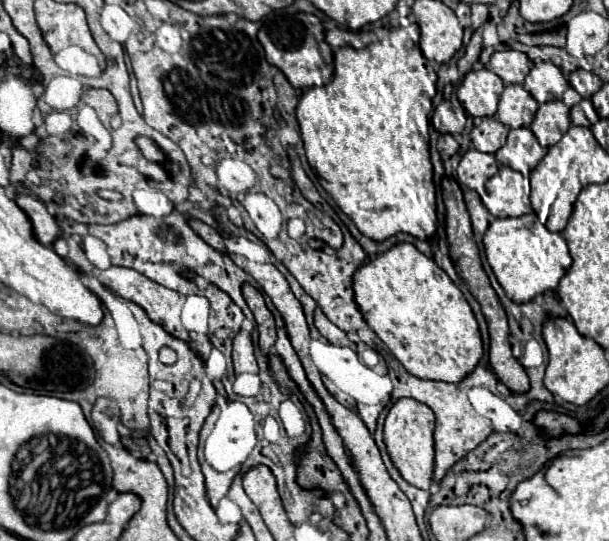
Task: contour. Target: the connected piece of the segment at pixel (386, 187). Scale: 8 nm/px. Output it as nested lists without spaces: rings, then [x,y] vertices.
[[[416,24],[408,27],[394,27],[389,38],[371,44],[363,50],[355,50],[351,46],[343,46],[335,52],[335,74],[333,80],[327,86],[321,88],[309,88],[299,100],[297,106],[297,122],[301,128],[301,138],[305,144],[305,154],[309,165],[319,176],[319,184],[323,190],[337,202],[337,206],[355,222],[361,234],[375,242],[383,242],[389,236],[395,236],[399,232],[411,234],[419,240],[431,240],[437,232],[437,198],[435,198],[435,184],[433,184],[433,164],[429,154],[429,116],[433,112],[432,99],[437,92],[437,74],[431,64],[423,58],[419,47],[420,32]]]

